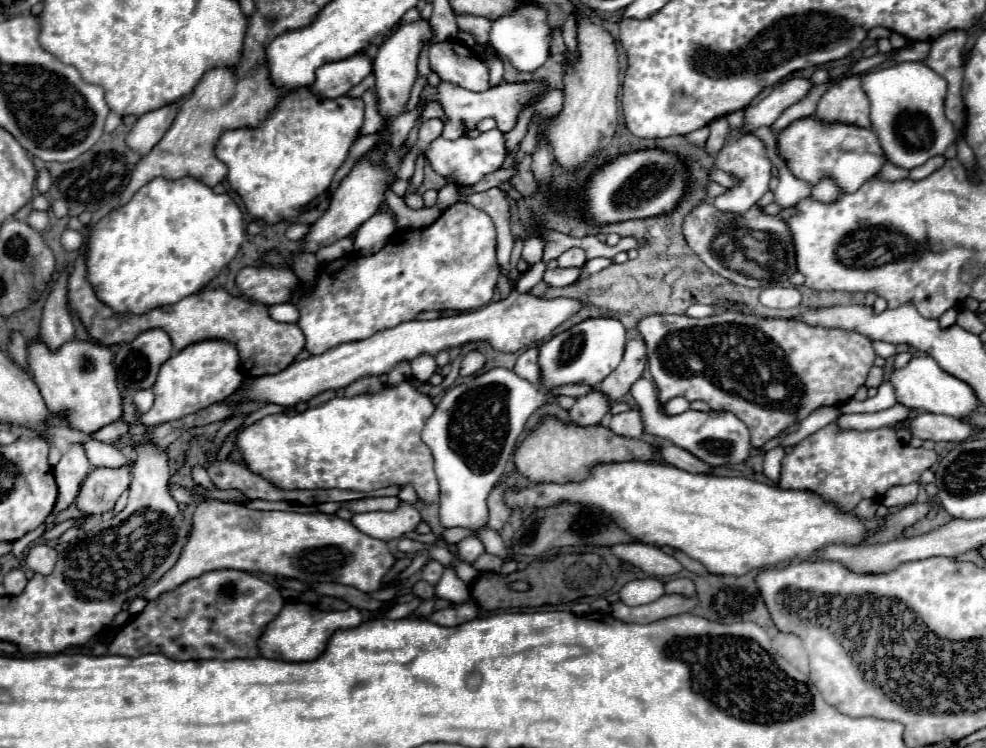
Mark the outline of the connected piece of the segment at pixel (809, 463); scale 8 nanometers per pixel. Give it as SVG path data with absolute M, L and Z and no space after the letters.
M829 424L801 440L789 454L785 454L779 488L815 492L841 512L849 512L863 498L881 498L891 486L917 482L919 476L937 462L937 458L935 450L901 444L893 428L839 432L835 424Z

